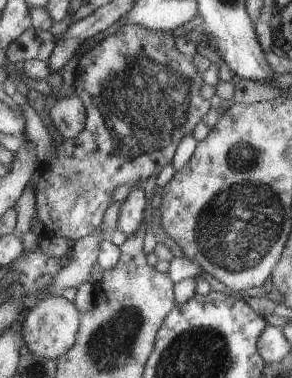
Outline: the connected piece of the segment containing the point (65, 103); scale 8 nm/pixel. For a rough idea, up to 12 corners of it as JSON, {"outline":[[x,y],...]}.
{"outline":[[75,92],[51,109],[56,130],[67,140],[85,131],[87,109]]}

